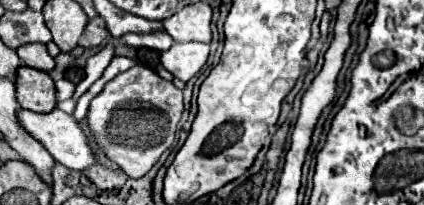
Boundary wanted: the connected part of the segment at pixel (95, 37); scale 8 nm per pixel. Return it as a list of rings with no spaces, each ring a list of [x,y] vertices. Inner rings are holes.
[[[102,17],[90,19],[84,29],[84,49],[100,45],[106,39],[106,35],[108,35],[108,31],[106,31],[106,23],[102,21]]]

